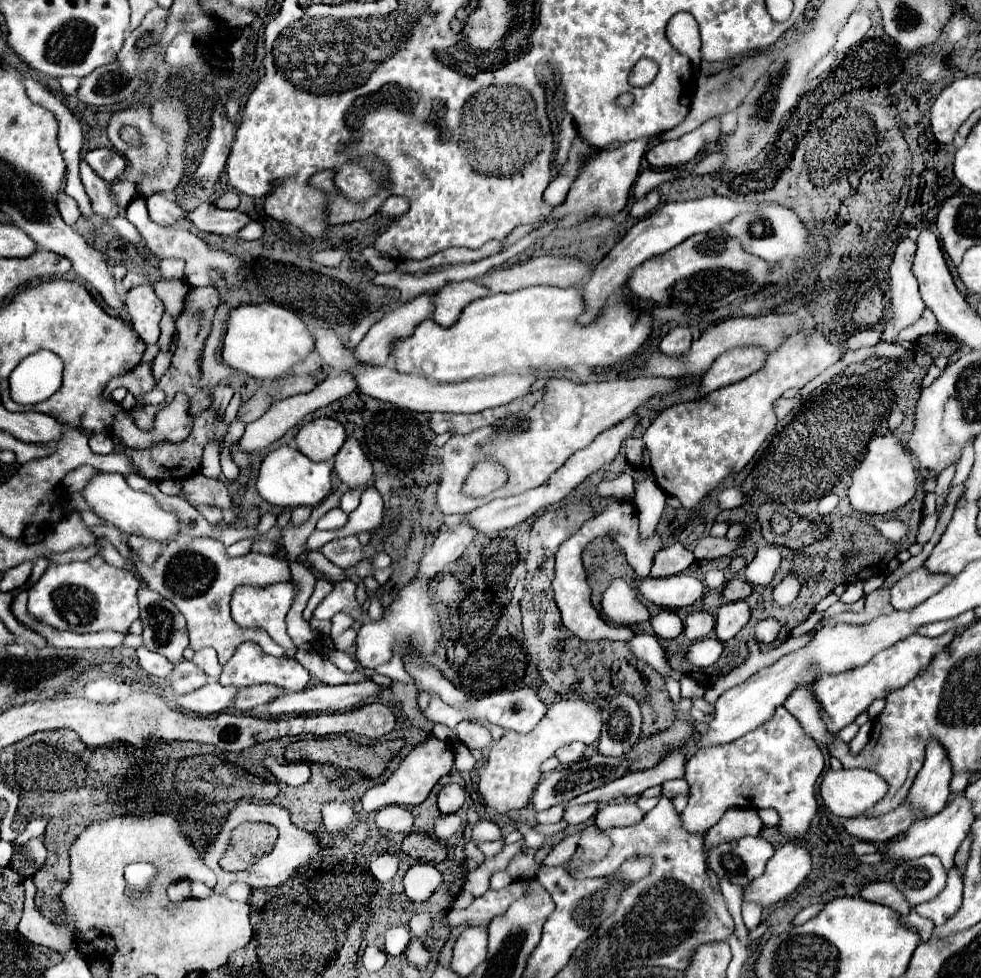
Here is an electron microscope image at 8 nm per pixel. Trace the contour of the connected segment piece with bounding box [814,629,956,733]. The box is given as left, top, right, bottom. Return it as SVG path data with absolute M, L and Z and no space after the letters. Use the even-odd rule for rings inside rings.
M946 631L944 635L936 637L936 639L928 639L928 637L920 637L920 635L908 635L906 639L900 639L898 643L894 643L892 647L876 653L866 665L844 671L844 673L826 673L822 675L816 683L814 683L814 691L818 701L822 703L822 719L828 727L830 733L838 733L842 727L850 725L862 711L868 709L868 705L874 699L886 697L892 689L904 687L908 681L912 681L914 677L918 677L922 671L926 671L930 667L930 663L934 661L936 655L940 655L950 639L954 639L956 631Z

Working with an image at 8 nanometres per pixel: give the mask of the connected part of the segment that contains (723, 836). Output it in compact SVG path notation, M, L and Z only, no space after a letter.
M730 809L724 813L724 819L706 833L706 847L722 841L734 841L744 835L760 835L762 829L764 823L754 809Z

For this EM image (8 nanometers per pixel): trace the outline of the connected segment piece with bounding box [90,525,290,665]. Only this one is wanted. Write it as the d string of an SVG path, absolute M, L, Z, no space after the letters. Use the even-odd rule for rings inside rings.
M94 525L94 527L90 527L90 533L96 539L110 541L120 551L122 557L132 561L132 565L140 573L142 581L150 589L162 593L166 599L170 599L178 607L178 611L186 617L190 647L194 651L198 651L202 647L212 647L212 649L216 649L218 659L224 665L240 643L254 641L262 647L264 653L274 655L274 657L286 657L286 649L276 645L266 635L266 631L246 629L246 627L240 627L238 623L234 623L230 617L230 605L228 605L232 591L238 585L266 587L272 583L290 581L290 569L288 569L286 559L274 557L274 555L258 555L258 553L248 553L242 557L228 559L224 555L224 545L220 541L214 541L214 539L194 539L194 541L170 539L170 541L164 541L164 549L162 549L160 557L154 561L154 565L146 565L130 553L130 547L126 543L126 535L122 531L118 531L116 527Z

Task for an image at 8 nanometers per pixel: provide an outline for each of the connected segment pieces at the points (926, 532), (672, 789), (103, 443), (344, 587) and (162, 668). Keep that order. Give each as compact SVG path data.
M934 513L934 515L928 515L928 517L924 517L924 519L922 519L922 525L920 525L920 529L918 529L916 543L926 545L926 543L930 541L930 537L932 537L932 533L934 533L934 527L936 527L936 521L938 521L936 513Z
M674 779L674 781L662 785L664 797L678 797L678 795L688 795L688 793L690 793L690 787L688 787L686 779Z
M98 433L98 435L90 435L90 449L94 453L112 453L114 443L106 433Z
M344 581L344 583L338 583L334 587L334 591L318 605L316 609L316 617L318 619L332 619L338 611L348 611L356 605L356 599L354 599L354 589L356 585L352 581Z
M138 647L138 659L140 659L140 667L156 677L168 677L174 669L174 663L170 663L168 659L164 659L164 655L152 653L146 647Z

